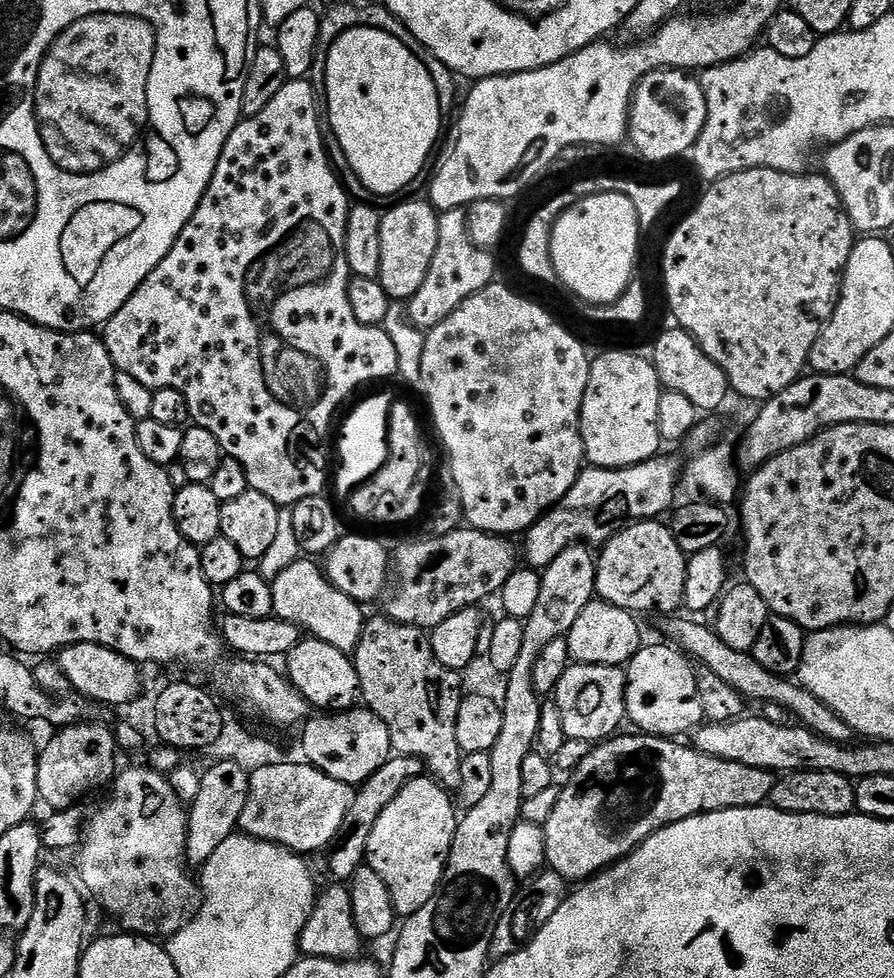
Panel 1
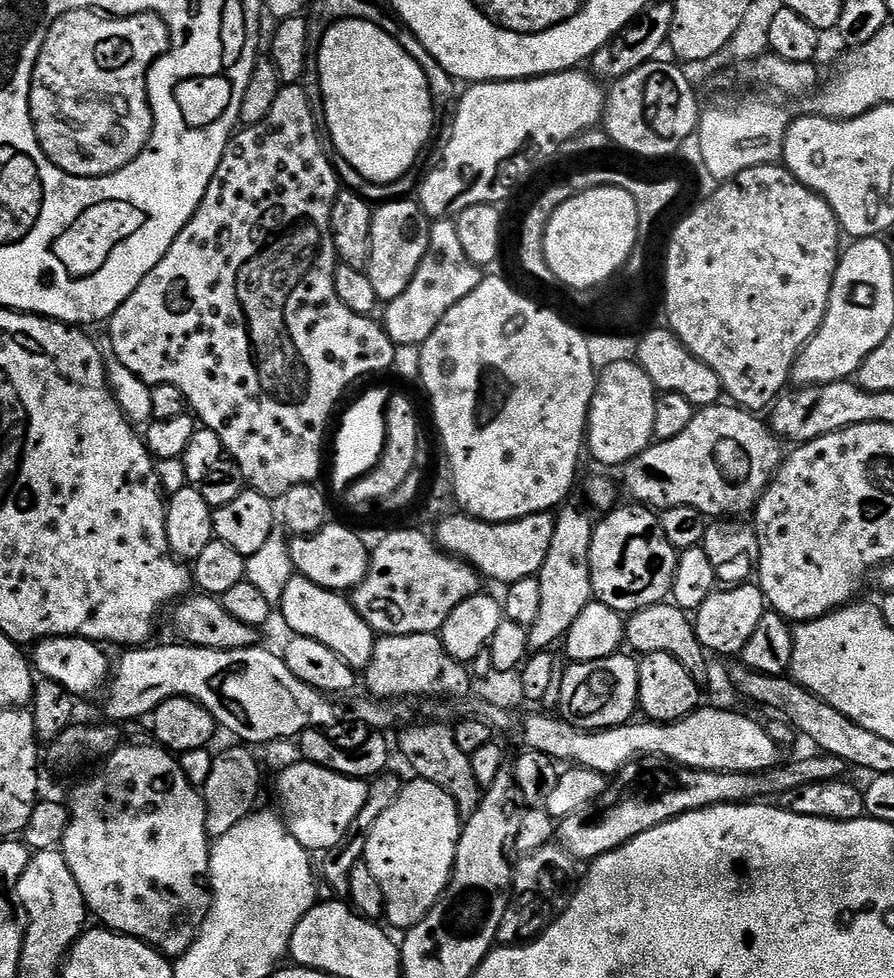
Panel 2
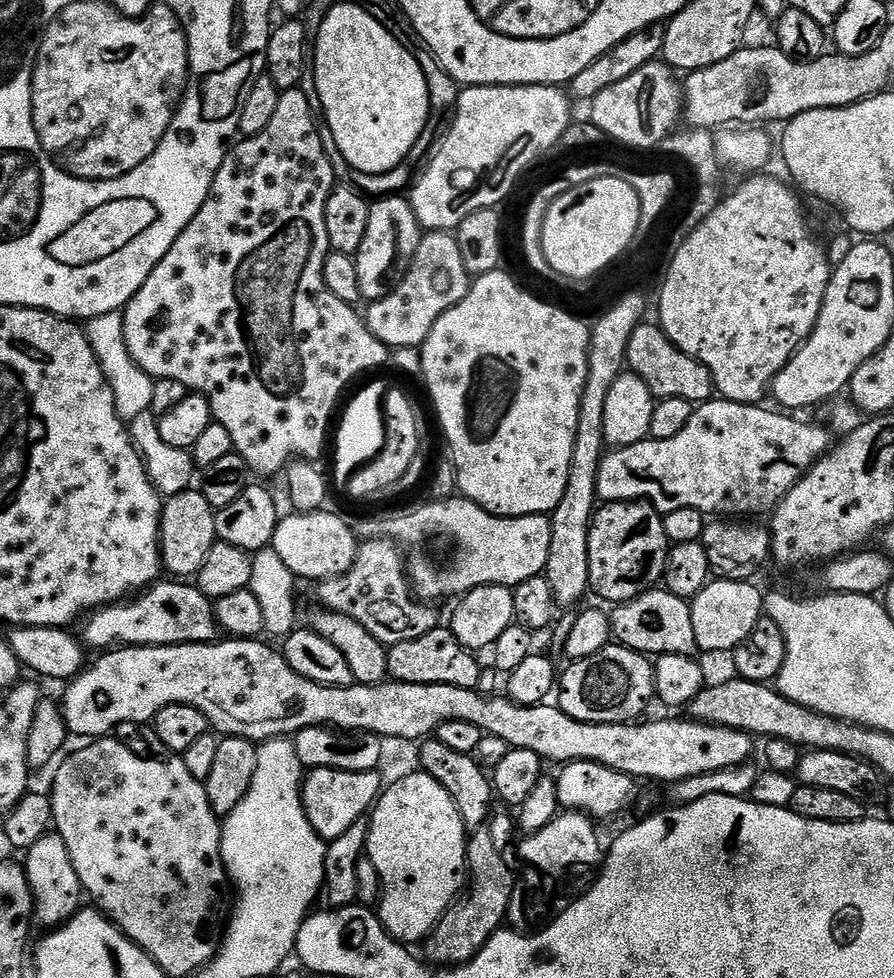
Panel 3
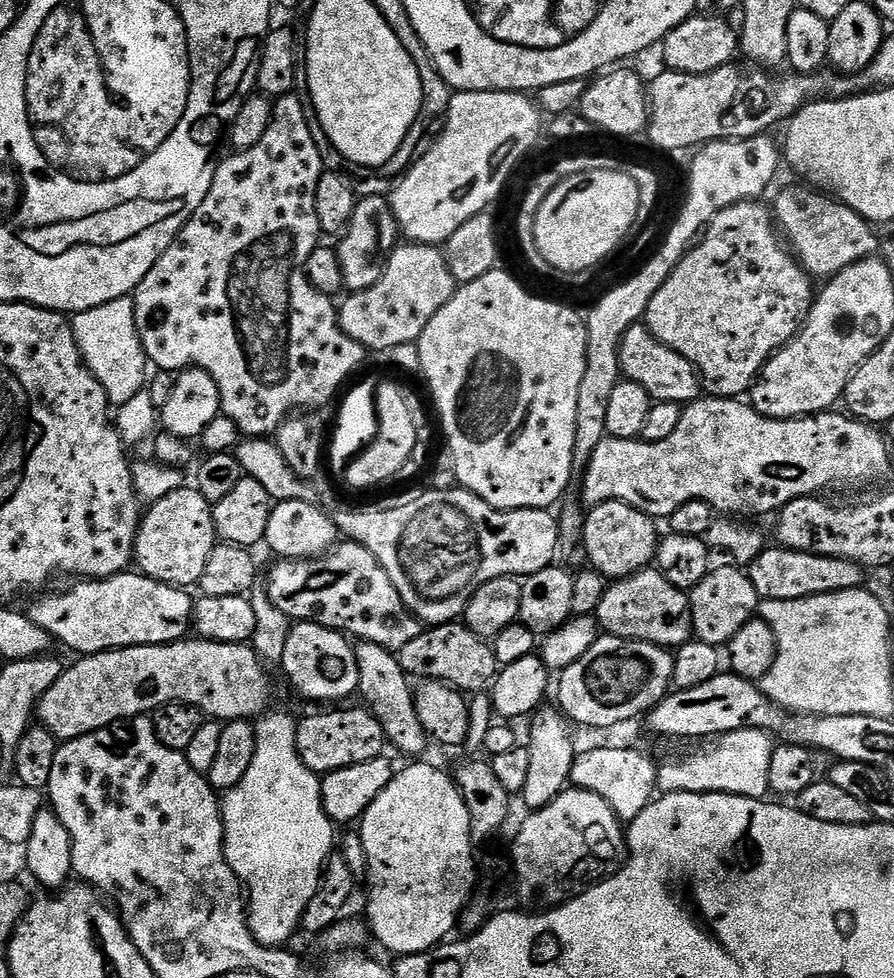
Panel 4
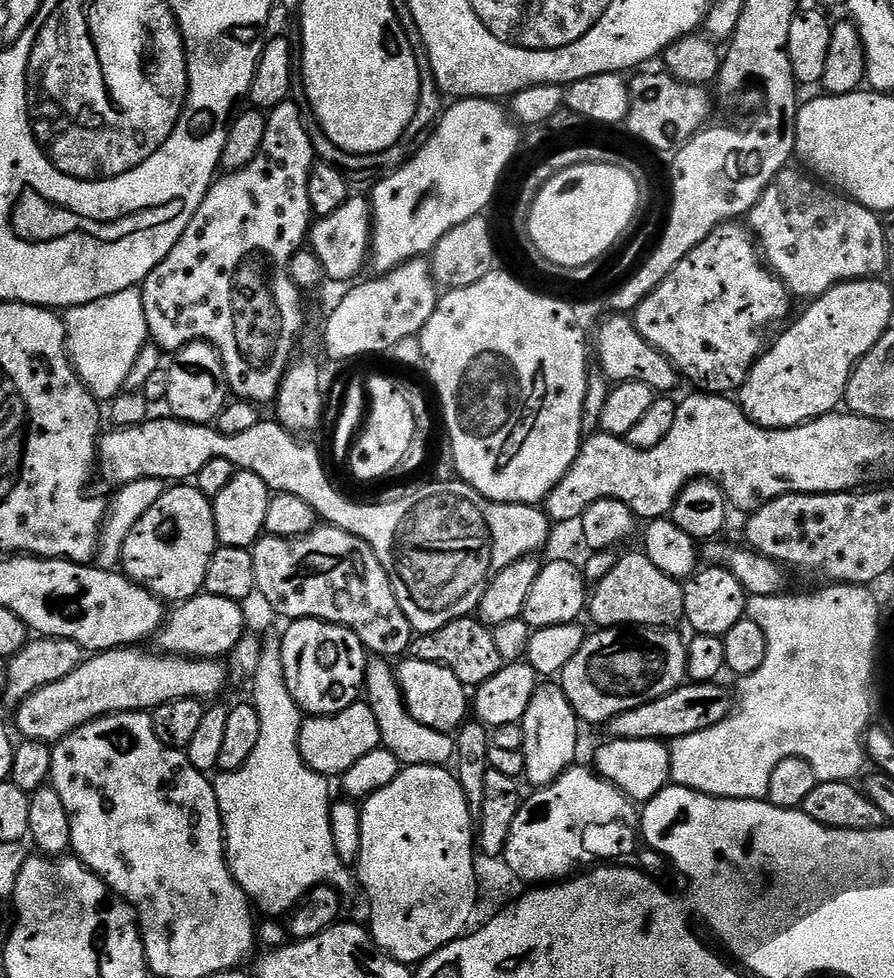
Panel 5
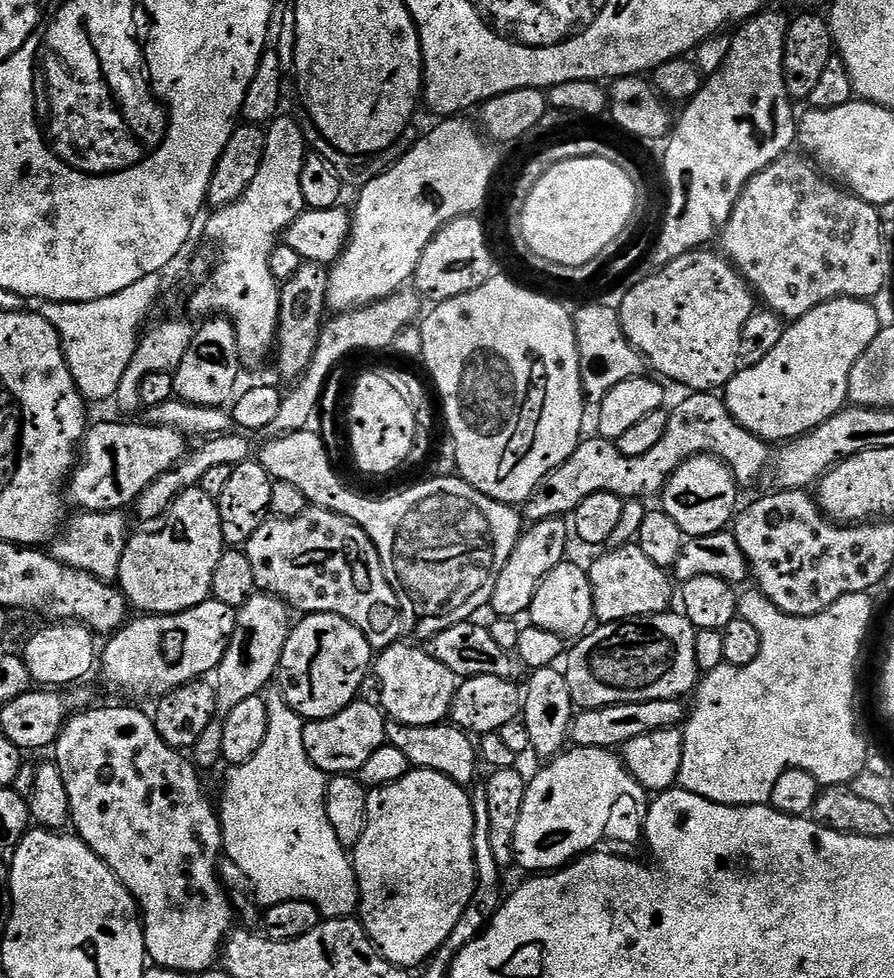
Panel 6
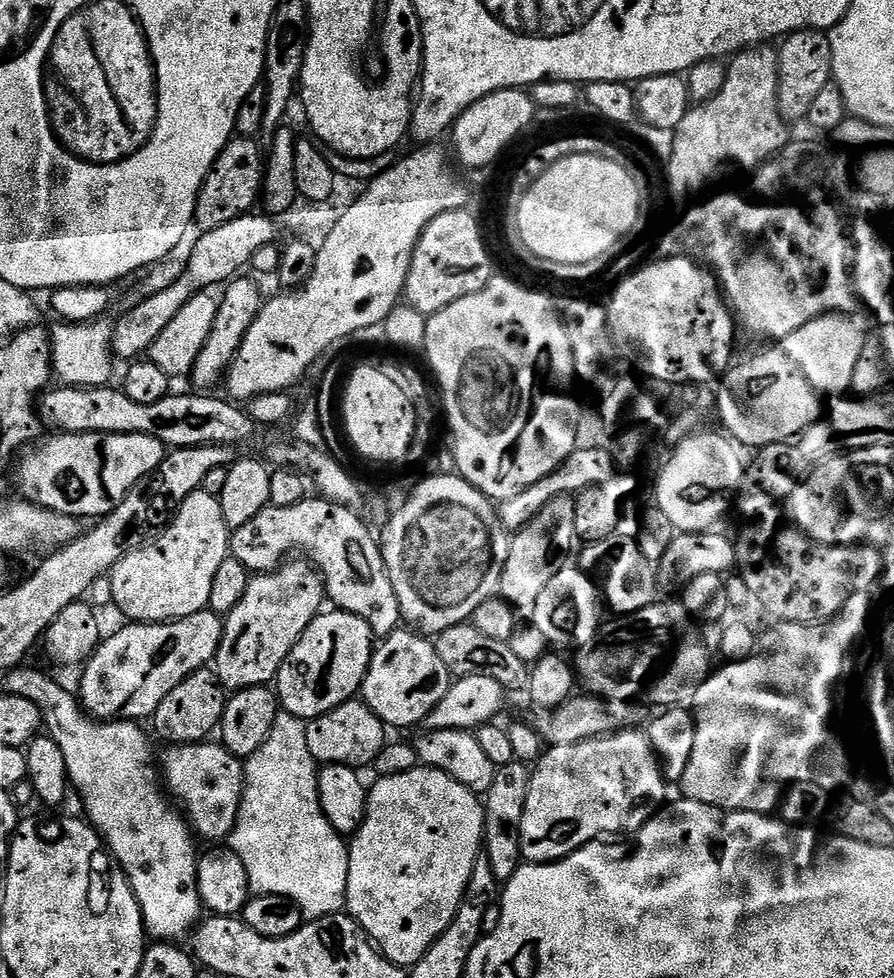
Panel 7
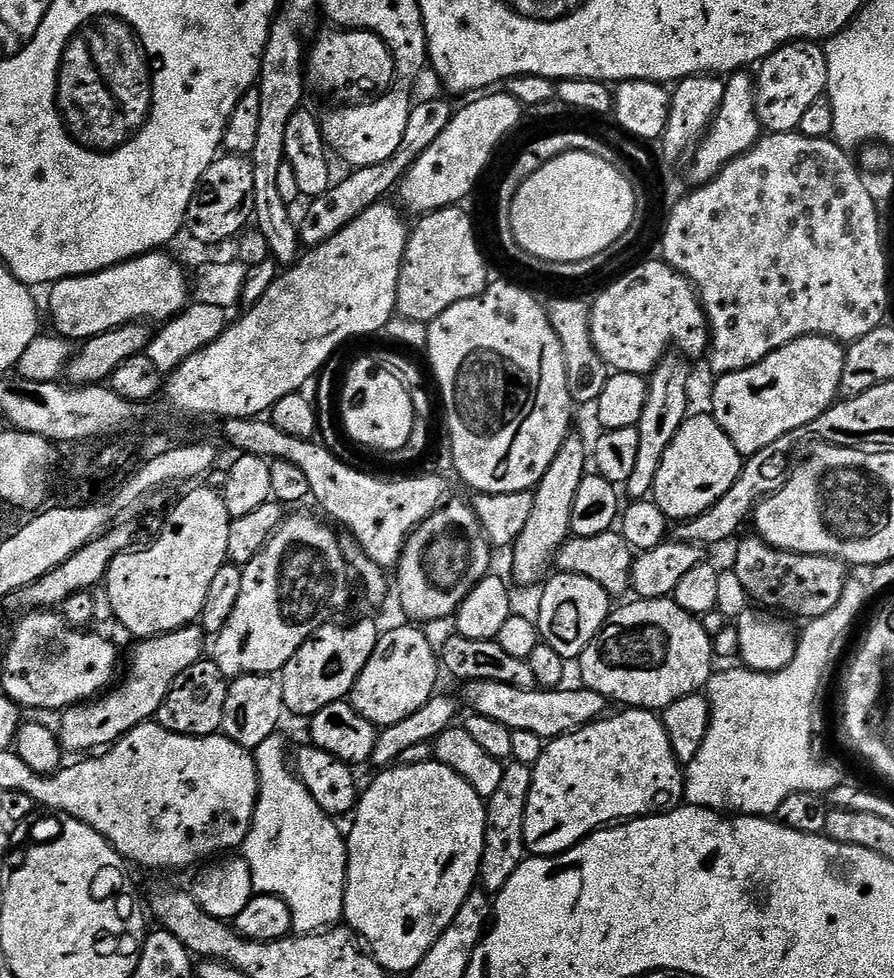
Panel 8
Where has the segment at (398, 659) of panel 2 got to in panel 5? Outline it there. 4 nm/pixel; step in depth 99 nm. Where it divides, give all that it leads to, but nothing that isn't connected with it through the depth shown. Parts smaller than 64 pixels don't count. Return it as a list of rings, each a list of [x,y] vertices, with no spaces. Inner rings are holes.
[[[476,618],[451,620],[438,630],[417,635],[413,639],[410,656],[413,660],[434,662],[454,670],[454,674],[465,686],[479,686],[494,678],[494,674],[498,674],[502,667],[498,649],[494,647],[492,628]]]

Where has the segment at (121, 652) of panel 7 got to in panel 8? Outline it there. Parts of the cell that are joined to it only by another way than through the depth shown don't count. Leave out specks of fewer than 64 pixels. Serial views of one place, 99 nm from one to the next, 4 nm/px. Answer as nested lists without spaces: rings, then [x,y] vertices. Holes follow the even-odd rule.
[[[199,626],[179,628],[161,636],[141,639],[128,660],[128,673],[124,681],[122,676],[115,687],[95,700],[75,704],[59,713],[61,749],[65,753],[92,754],[107,749],[140,724],[149,723],[155,717],[158,706],[162,706],[162,698],[166,698],[170,686],[174,686],[174,678],[178,678],[182,670],[190,670],[190,666],[205,655],[204,640],[206,633]]]

